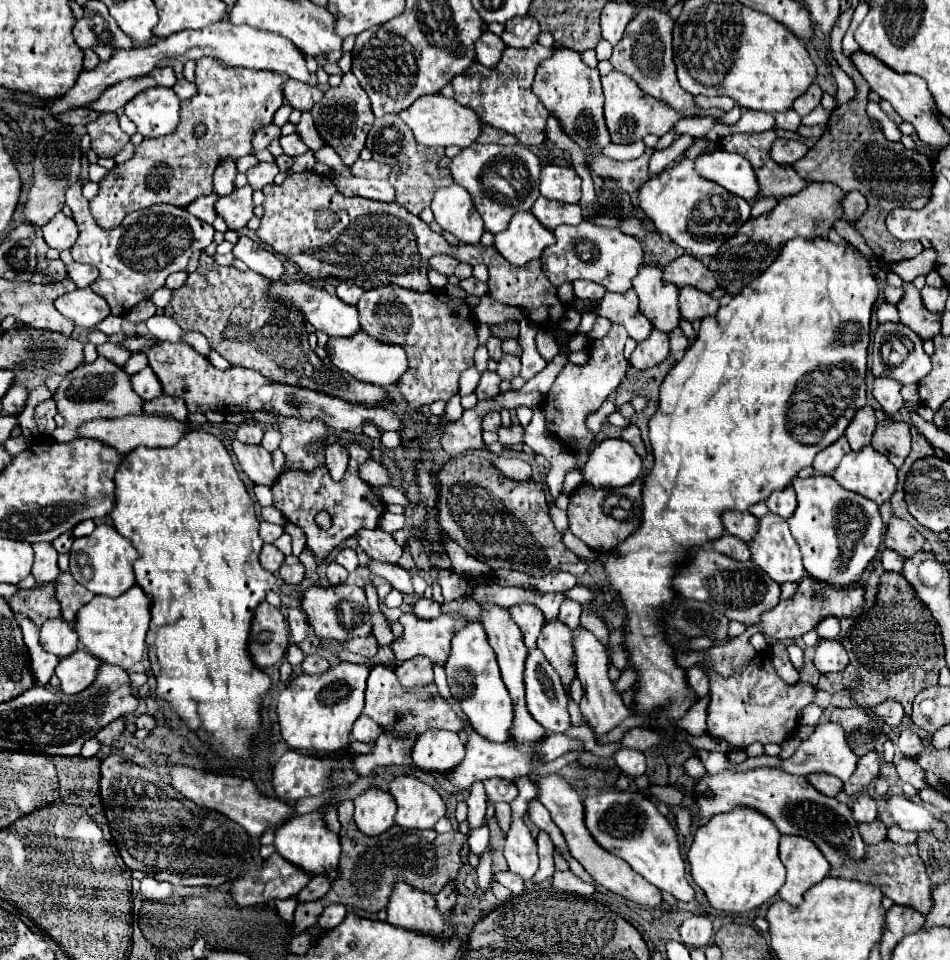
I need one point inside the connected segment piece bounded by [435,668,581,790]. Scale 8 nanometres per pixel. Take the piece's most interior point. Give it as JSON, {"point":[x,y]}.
{"point":[483,760]}

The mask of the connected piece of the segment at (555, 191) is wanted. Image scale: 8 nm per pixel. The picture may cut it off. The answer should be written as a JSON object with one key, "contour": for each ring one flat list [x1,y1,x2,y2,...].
{"contour":[[547,164,541,168,541,196,565,204,577,204,581,198,581,178,571,166]]}

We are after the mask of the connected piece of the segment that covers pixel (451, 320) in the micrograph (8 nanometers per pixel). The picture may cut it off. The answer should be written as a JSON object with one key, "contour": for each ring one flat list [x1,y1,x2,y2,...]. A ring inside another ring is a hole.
{"contour":[[391,284,367,290,357,302,357,310,361,328,369,336,379,342,405,346,409,370,401,378,399,388,411,410,433,404,435,400,447,402,457,394,459,372,473,366,473,352,477,348,475,318,463,300,447,294,421,294]]}

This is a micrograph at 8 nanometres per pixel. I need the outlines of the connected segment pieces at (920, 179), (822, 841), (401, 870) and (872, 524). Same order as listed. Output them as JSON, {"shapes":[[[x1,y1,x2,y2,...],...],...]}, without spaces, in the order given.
{"shapes":[[[853,12,841,14,841,18,837,20,831,32,831,48,839,66,853,78,857,86,857,94,853,100,837,106,831,112,825,134,801,160,793,164,793,168,807,182,815,182,815,180,833,182,843,190,859,190,867,198,869,208,853,226,865,238,867,246,873,250,873,254,881,262,895,264,895,262,903,262,921,254,923,244,917,240,901,242,893,238,889,230,885,228,885,216,893,208,923,208,929,202,931,188,933,188,933,158,917,150,909,150,901,142,889,142,879,130,871,126,865,112,869,86,861,78,861,74,853,68,851,60,841,52,841,40,851,24,851,18,853,18]],[[757,768,749,772,723,772,723,774,705,774,697,782,697,802,699,816,711,818,719,812,727,812,733,806,751,806,763,812,775,822,781,834,795,834,809,838,821,854,831,862,833,868,845,864,845,856,865,856,865,842,857,830,857,822,851,814,851,808,837,798,829,798,815,790,807,778,791,776,779,768]],[[339,802,339,822,341,822,341,844,343,854,339,860,339,878,331,884,331,890,317,902,299,902,295,910,295,934,317,922,317,916,329,904,343,904,349,910,363,914,377,914,387,908,389,894,395,882,403,880,415,888,437,894,449,880,455,880,465,866,461,858,461,848,467,836,451,830,447,834,437,834,435,830,401,830,401,826,391,826,385,834,369,838,357,830,353,822,353,802]],[[831,474,795,478,793,490,799,506,787,522,803,552,805,572,819,582,839,588,853,584,879,552,883,536,879,506,861,494,841,488]]]}

